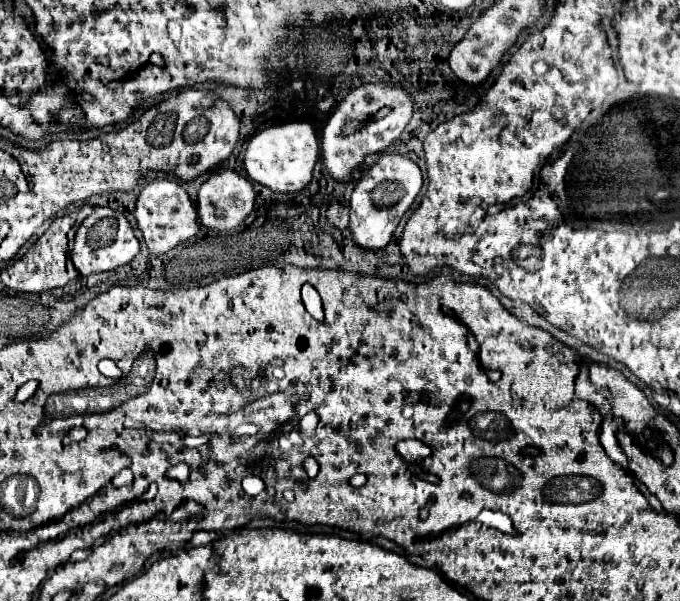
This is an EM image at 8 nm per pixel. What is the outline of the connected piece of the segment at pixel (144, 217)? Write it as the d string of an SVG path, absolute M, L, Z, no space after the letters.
M154 180L152 184L144 186L138 196L134 214L136 214L138 226L144 234L148 252L154 256L166 254L168 250L176 248L180 242L194 238L200 232L196 208L192 204L190 196L186 194L186 190L180 184L176 184L174 180Z

